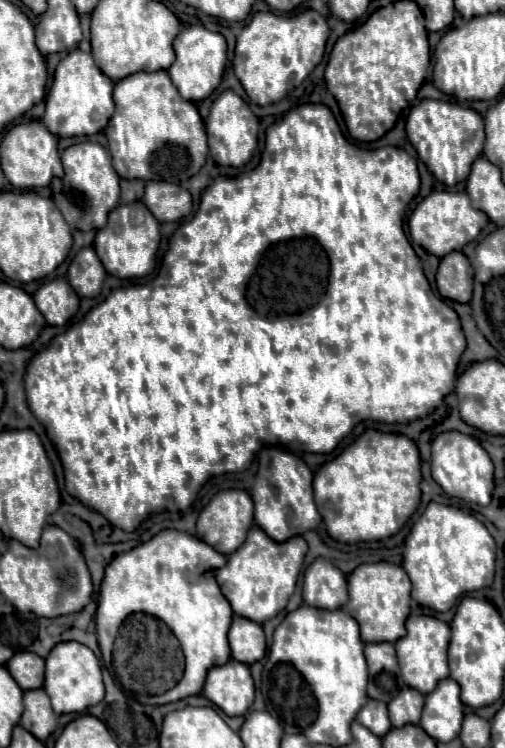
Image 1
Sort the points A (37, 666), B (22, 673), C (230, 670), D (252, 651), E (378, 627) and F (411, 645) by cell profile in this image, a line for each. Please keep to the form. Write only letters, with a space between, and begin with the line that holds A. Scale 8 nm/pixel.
A B
C
D
E
F

